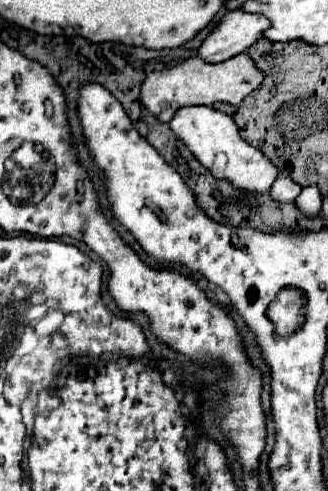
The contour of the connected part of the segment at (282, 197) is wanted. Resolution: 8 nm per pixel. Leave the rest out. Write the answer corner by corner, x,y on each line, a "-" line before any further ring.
280,173
280,175
276,177
272,189
270,189
270,195
272,195
276,201
286,201
286,203
290,203
290,201
294,201
294,199
300,195
300,191
302,191
302,187
292,181
290,173

